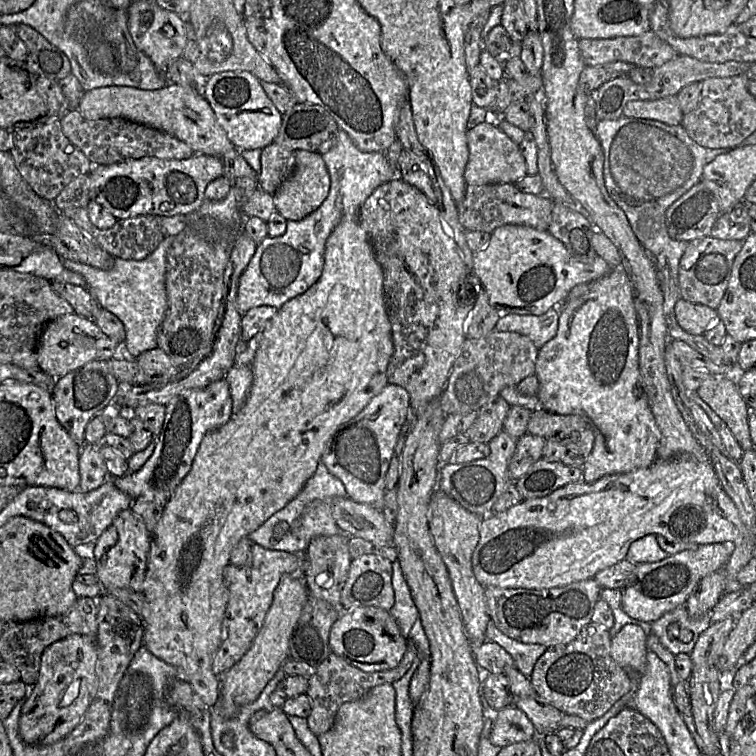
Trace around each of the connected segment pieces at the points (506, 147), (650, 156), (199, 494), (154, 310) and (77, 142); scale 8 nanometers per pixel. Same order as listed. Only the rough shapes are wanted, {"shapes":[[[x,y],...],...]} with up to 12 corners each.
{"shapes":[[[498,126],[467,131],[466,183],[512,183],[527,166]],[[622,116],[593,128],[610,197],[655,257],[670,340],[715,364],[680,327],[679,262],[666,211],[732,148],[681,125]],[[358,218],[258,333],[151,536],[143,644],[211,708],[242,538],[389,384]],[[165,236],[110,270],[63,260],[125,328],[131,359],[158,347],[167,310]],[[123,118],[60,119],[93,165],[194,154],[177,138]]]}

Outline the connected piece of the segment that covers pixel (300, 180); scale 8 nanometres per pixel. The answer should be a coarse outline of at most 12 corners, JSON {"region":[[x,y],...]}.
{"region":[[296,151],[272,195],[277,213],[302,220],[326,199],[330,177],[317,152]]}

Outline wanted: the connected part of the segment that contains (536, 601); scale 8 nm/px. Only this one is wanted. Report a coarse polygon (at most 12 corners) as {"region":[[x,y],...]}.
{"region":[[594,578],[550,589],[485,588],[508,637],[567,644],[592,621]]}

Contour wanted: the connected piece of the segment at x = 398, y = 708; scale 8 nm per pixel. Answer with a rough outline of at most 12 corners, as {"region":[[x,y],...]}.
{"region":[[419,662],[392,683],[395,719],[403,734],[411,732],[414,705],[409,687]]}

